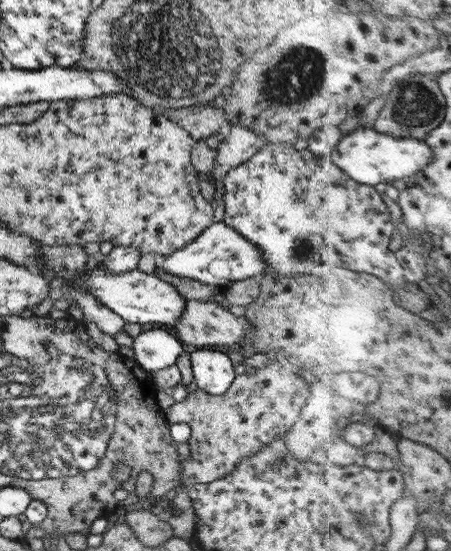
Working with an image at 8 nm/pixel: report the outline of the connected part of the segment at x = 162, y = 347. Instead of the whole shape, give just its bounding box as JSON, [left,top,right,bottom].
[127,327,183,371]

